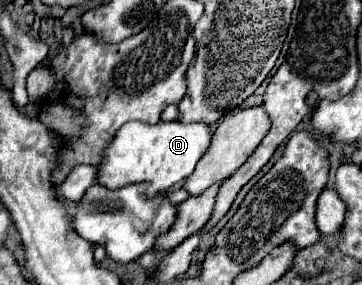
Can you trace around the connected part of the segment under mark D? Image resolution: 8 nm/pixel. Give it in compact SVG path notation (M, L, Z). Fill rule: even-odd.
M181 120L173 122L157 122L157 124L145 124L145 122L129 122L119 128L117 136L105 150L105 160L99 166L99 178L97 182L105 188L117 190L129 184L137 182L149 182L147 196L155 196L175 182L187 178L201 156L211 146L211 128L203 122L191 122L185 124Z

